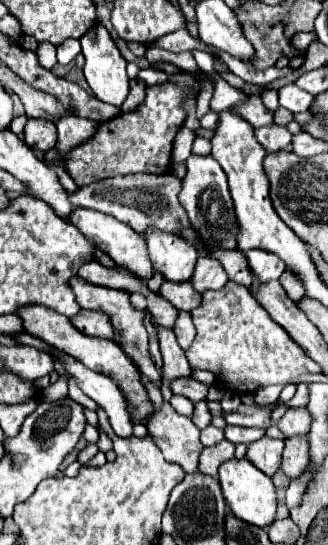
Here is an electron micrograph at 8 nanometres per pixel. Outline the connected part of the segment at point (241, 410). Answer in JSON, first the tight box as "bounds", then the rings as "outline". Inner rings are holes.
{"bounds":[224,405,272,427],"outline":[[[240,405],[234,413],[224,413],[226,423],[230,425],[240,425],[240,427],[270,427],[272,409],[262,407],[262,405]]]}

